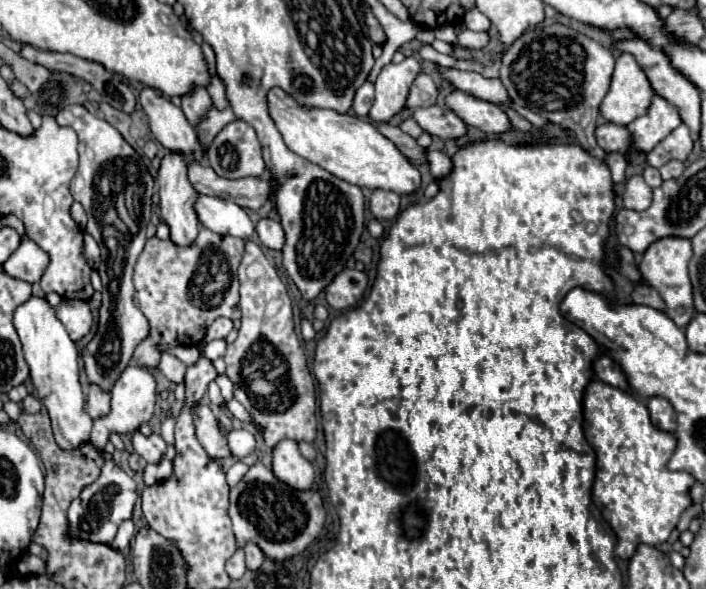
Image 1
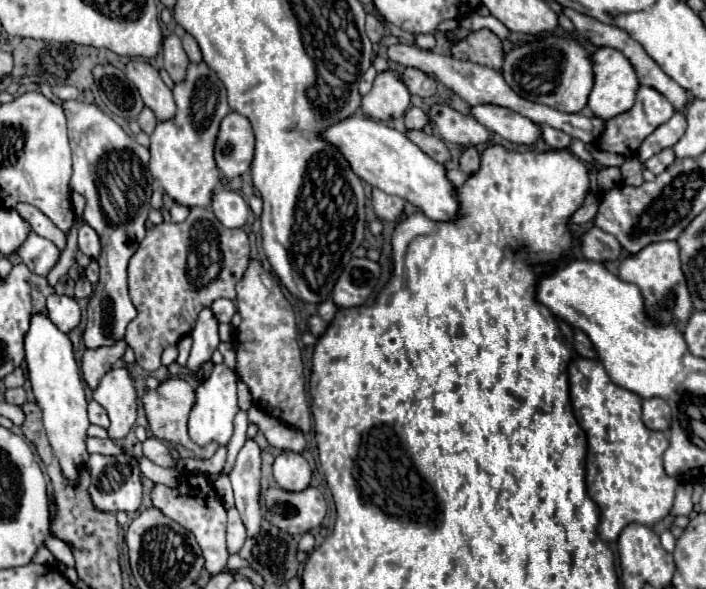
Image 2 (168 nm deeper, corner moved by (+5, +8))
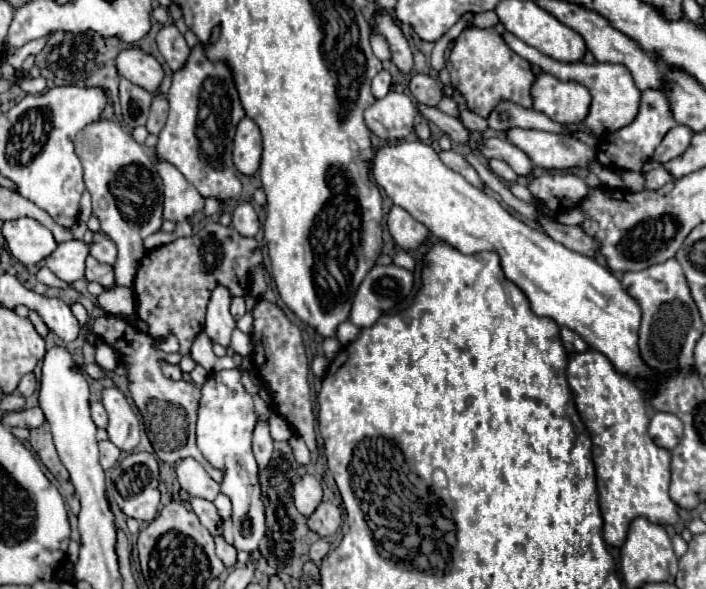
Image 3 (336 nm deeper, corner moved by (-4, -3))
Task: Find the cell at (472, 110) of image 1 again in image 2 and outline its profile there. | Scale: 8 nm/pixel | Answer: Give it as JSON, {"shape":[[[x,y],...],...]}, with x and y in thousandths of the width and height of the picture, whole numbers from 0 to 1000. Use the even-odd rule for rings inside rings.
{"shape":[[[677,178],[669,182],[669,195],[694,222],[703,229],[720,236],[731,246],[756,246],[768,236],[768,216],[751,205],[748,199],[739,199],[717,182],[703,178]]]}

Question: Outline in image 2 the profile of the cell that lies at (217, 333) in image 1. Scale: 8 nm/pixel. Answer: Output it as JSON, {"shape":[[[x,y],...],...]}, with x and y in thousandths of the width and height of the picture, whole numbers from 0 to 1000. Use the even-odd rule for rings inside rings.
{"shape":[[[306,508],[300,514],[300,528],[312,548],[326,548],[329,535],[334,531],[334,518],[326,508]]]}

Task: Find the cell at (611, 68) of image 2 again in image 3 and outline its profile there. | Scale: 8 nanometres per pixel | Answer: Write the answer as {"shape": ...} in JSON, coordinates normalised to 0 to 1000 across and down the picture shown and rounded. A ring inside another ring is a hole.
{"shape":[[[715,54],[712,58],[712,68],[718,71],[718,78],[732,88],[738,98],[744,98],[749,109],[772,119],[772,122],[783,122],[783,129],[789,129],[792,136],[817,136],[823,143],[829,143],[840,163],[840,173],[837,173],[837,187],[829,200],[829,211],[831,217],[846,231],[857,231],[863,224],[871,224],[888,211],[894,211],[905,190],[905,170],[908,170],[908,153],[899,146],[897,139],[897,129],[894,122],[882,112],[882,109],[851,109],[851,105],[843,105],[843,109],[826,109],[826,105],[814,105],[814,109],[800,109],[800,105],[789,105],[766,88],[761,88],[758,81],[746,78],[744,71],[738,71],[732,61],[727,61],[724,54]]]}

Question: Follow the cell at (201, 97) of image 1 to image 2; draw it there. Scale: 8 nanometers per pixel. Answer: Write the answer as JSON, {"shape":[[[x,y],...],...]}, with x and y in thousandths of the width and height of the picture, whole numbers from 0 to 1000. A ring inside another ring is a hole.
{"shape":[[[246,56],[232,63],[229,80],[232,80],[232,117],[238,121],[238,127],[244,131],[246,141],[258,138],[269,104],[266,104],[266,93],[261,90],[261,83],[258,83],[255,63],[249,63]]]}

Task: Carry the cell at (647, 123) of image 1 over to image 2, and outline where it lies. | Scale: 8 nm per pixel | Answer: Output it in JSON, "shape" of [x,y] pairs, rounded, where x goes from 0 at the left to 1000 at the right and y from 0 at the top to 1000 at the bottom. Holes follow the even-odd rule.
{"shape":[[[909,144],[901,154],[901,175],[898,175],[898,182],[892,188],[881,192],[881,195],[873,195],[873,199],[867,199],[867,202],[858,205],[858,216],[856,216],[853,229],[844,236],[844,250],[850,256],[864,256],[864,260],[873,260],[873,263],[881,263],[881,267],[898,267],[901,256],[904,256],[904,250],[909,246],[909,239],[929,216],[935,216],[938,209],[943,209],[952,195],[955,195],[952,175],[938,158],[932,158],[929,151]]]}

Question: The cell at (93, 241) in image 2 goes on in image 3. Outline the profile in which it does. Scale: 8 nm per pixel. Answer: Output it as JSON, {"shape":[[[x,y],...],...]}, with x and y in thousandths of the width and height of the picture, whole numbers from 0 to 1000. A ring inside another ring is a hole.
{"shape":[[[135,394],[132,411],[129,411],[129,435],[146,448],[163,448],[166,441],[166,421],[163,414],[149,401]]]}

